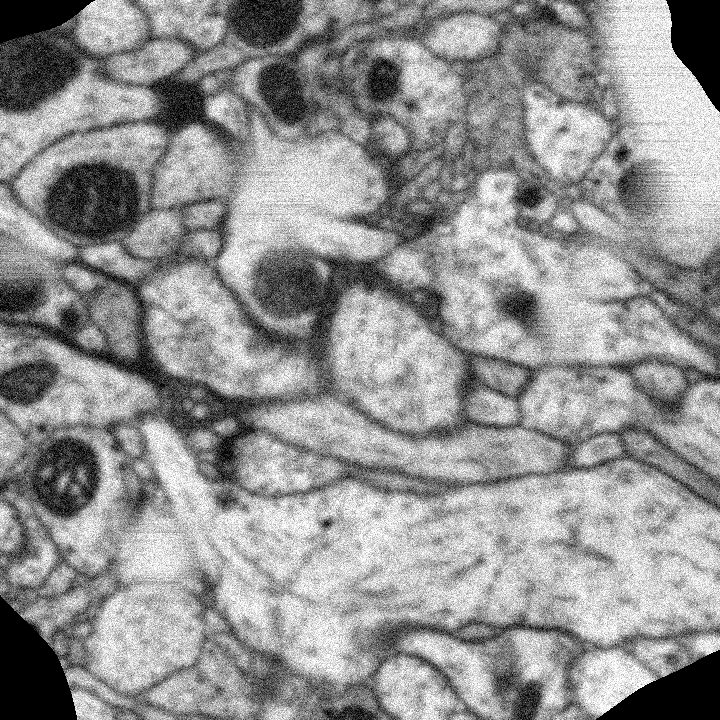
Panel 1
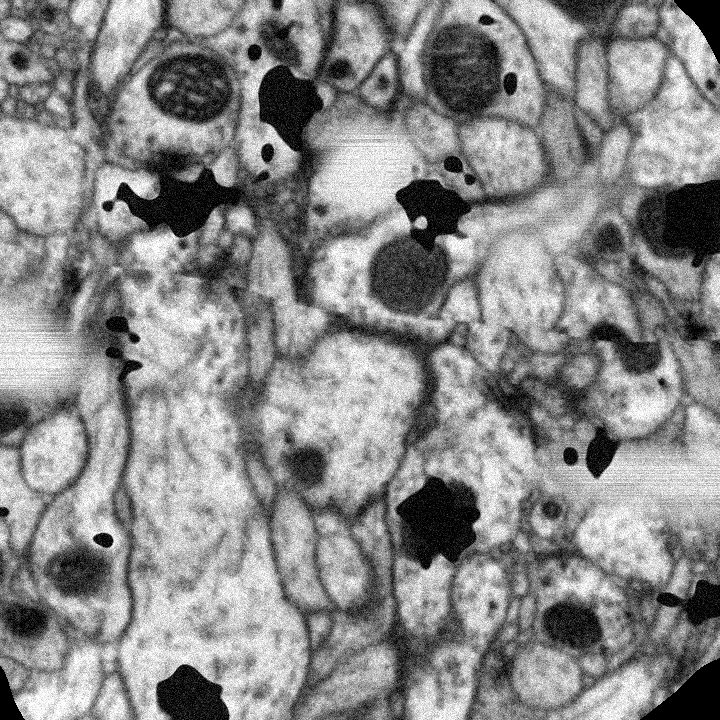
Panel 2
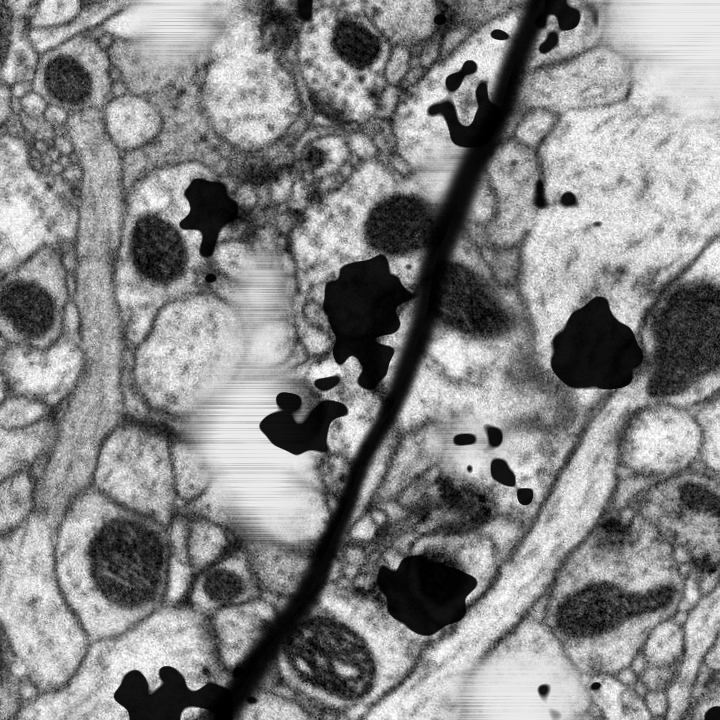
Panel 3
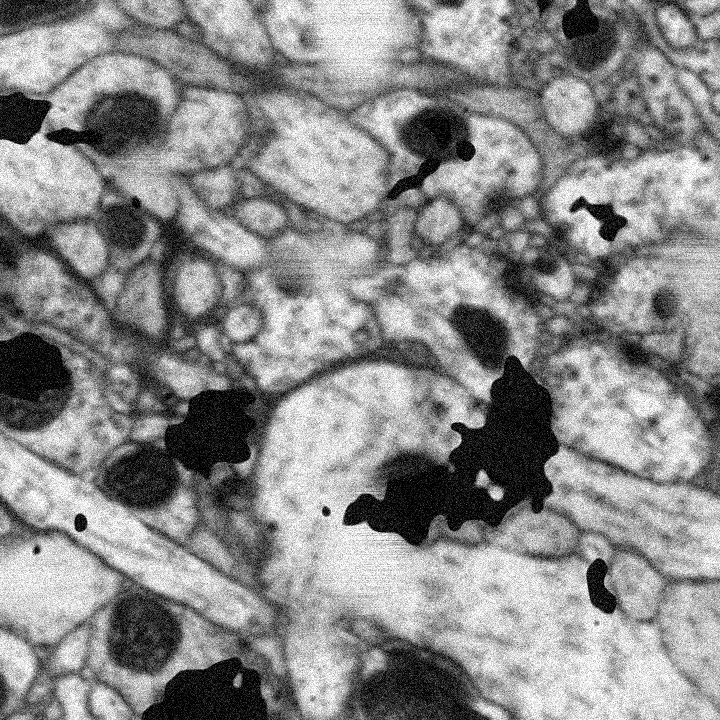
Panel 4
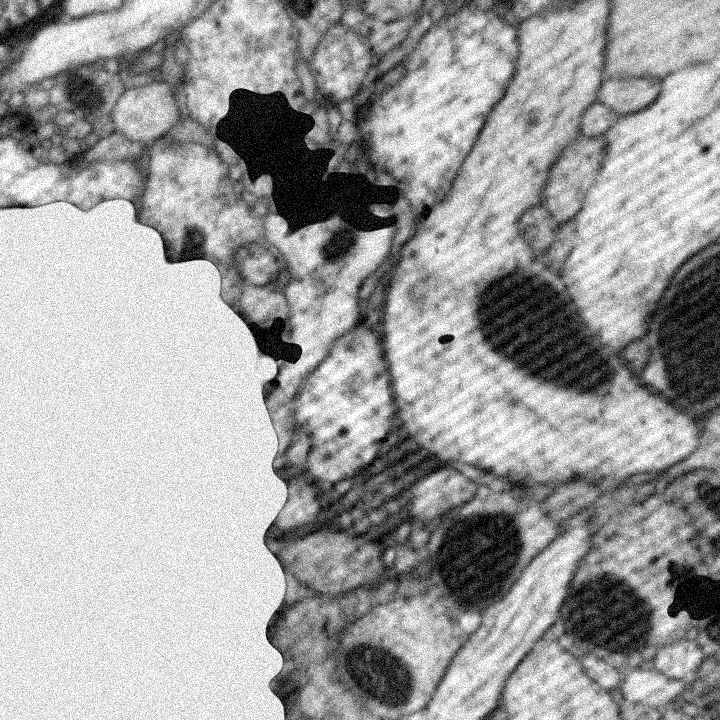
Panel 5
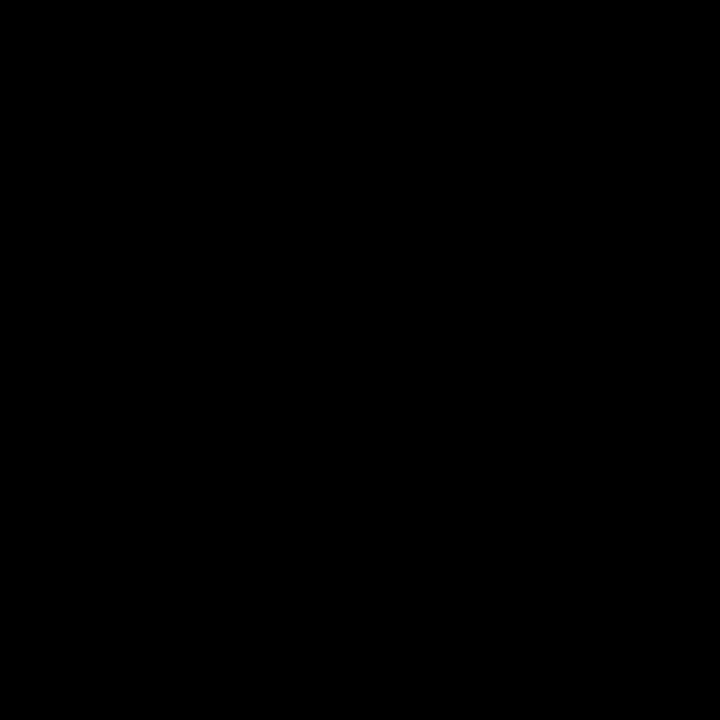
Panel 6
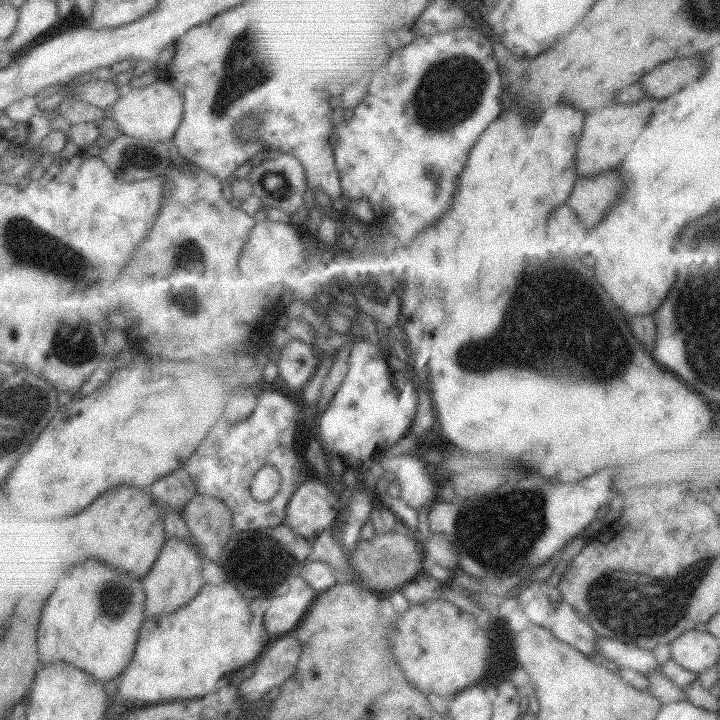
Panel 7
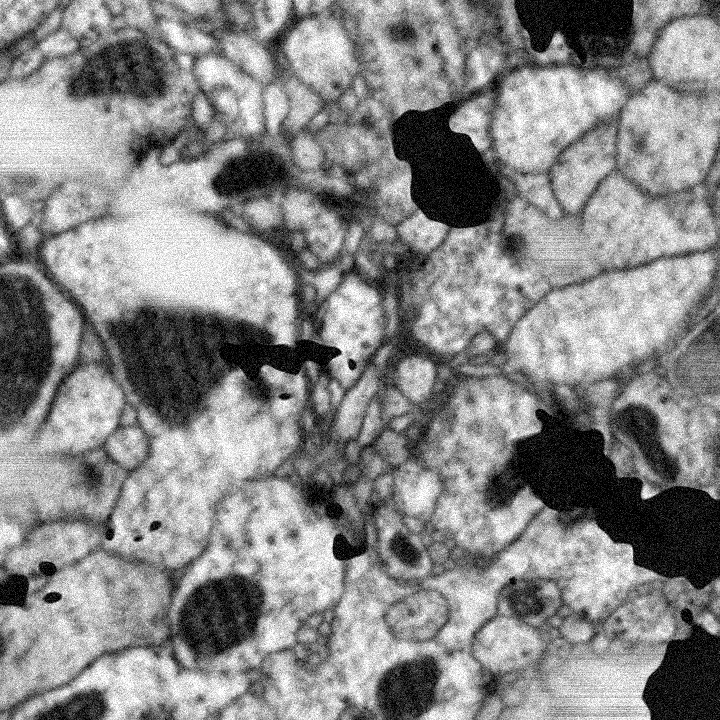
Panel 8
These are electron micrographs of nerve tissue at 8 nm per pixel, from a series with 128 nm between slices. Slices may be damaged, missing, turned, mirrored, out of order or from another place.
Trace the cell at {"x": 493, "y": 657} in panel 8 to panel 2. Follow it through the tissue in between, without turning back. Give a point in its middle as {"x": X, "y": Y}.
{"x": 706, "y": 443}

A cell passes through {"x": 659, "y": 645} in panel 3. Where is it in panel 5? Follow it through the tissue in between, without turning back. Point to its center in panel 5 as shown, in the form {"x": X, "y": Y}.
{"x": 681, "y": 660}

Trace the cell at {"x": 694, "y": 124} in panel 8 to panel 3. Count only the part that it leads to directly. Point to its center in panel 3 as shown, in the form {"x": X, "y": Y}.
{"x": 111, "y": 561}

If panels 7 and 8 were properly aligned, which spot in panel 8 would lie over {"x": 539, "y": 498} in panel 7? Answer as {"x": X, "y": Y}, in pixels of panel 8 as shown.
{"x": 217, "y": 190}

